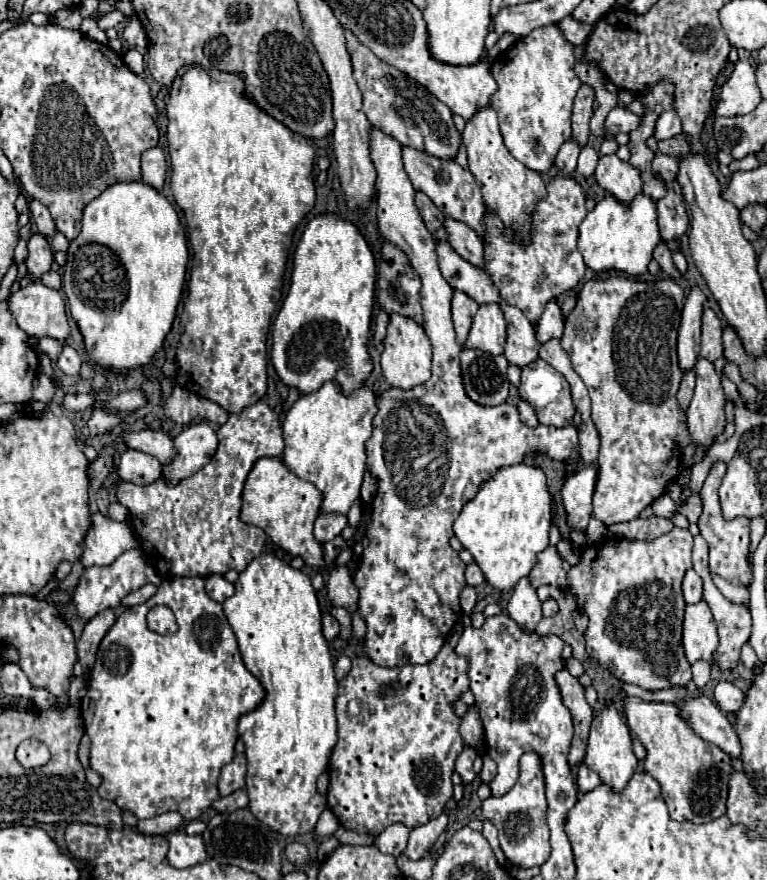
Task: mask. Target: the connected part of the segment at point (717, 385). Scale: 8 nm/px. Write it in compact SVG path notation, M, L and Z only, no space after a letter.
M699 359L695 363L695 393L687 411L689 433L693 443L711 445L711 439L725 429L725 393L721 379L709 359Z

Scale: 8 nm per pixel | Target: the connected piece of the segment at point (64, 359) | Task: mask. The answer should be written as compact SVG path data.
M65 345L63 351L61 351L61 355L59 355L57 365L59 365L59 369L61 369L63 373L67 373L67 375L79 375L81 357L79 357L79 353L77 353L73 347Z

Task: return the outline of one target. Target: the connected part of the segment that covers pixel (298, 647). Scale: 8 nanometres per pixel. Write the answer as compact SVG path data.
M265 553L251 561L239 575L235 595L223 603L223 609L239 641L245 667L265 689L265 699L239 719L239 735L245 741L247 755L245 789L249 793L249 811L255 819L281 835L303 835L313 831L321 811L325 809L325 797L317 793L315 781L329 767L329 757L337 743L337 679L333 673L329 643L321 631L321 609L311 579L305 573L291 569L279 557Z

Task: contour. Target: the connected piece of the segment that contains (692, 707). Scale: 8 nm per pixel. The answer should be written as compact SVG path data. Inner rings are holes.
M681 699L677 707L679 715L683 715L683 719L701 739L715 743L731 757L741 757L741 743L733 725L727 721L725 715L721 715L721 709L711 699Z

